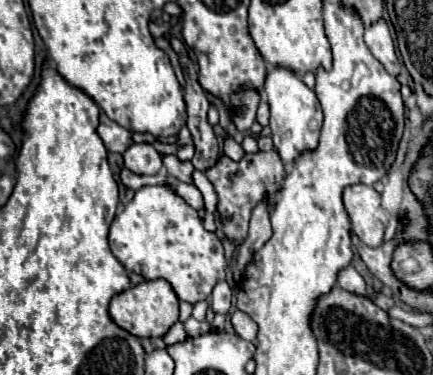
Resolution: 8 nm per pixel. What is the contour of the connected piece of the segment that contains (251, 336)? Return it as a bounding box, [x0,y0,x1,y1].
[232,309,258,341]

